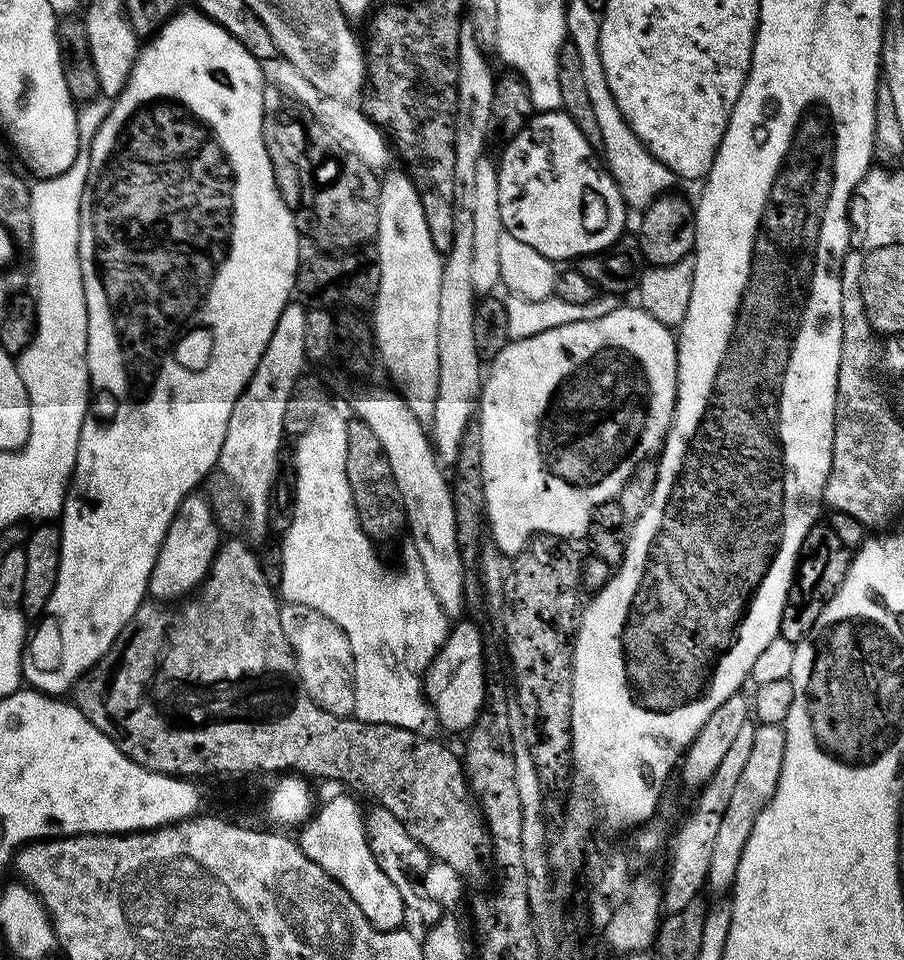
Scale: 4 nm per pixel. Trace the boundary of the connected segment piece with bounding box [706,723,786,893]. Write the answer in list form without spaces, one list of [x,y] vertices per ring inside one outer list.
[[[757,723],[746,766],[730,793],[730,802],[726,802],[726,814],[722,814],[722,822],[718,822],[718,834],[714,834],[714,851],[710,854],[710,870],[706,881],[707,891],[727,893],[736,881],[738,862],[742,858],[742,850],[746,850],[746,838],[750,838],[750,830],[754,830],[758,814],[770,802],[778,786],[778,774],[782,772],[782,754],[786,754],[786,734],[783,727],[778,724]]]

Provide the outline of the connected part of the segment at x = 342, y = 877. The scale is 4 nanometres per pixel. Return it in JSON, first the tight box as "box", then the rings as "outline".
{"box":[298,794,403,932],"outline":[[[345,794],[319,805],[304,821],[299,832],[298,846],[302,854],[318,862],[318,866],[322,866],[322,870],[326,870],[330,878],[344,887],[346,894],[350,894],[350,898],[358,902],[358,910],[366,914],[375,928],[383,932],[394,932],[403,925],[402,897],[374,860],[370,846],[367,845],[365,813],[351,800],[351,795]]]}

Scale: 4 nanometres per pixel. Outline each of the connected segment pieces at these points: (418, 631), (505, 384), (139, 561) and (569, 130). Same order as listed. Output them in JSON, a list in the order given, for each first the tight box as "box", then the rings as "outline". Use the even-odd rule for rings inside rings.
[{"box":[278,416,450,729],"outline":[[[336,416],[319,420],[318,423],[310,430],[306,430],[295,441],[296,444],[296,505],[292,508],[292,521],[288,524],[288,533],[282,539],[282,547],[284,550],[284,573],[282,574],[282,582],[280,583],[278,592],[287,602],[298,602],[302,606],[314,606],[314,610],[318,610],[322,614],[326,614],[326,618],[330,618],[336,623],[346,634],[346,638],[350,642],[350,650],[352,651],[352,661],[356,669],[354,670],[354,682],[356,689],[354,690],[354,702],[356,703],[355,719],[364,720],[367,724],[393,724],[394,726],[402,726],[403,728],[423,729],[424,723],[427,722],[428,716],[430,720],[430,704],[424,693],[424,676],[432,659],[435,658],[436,652],[443,646],[448,638],[450,631],[450,618],[442,610],[442,606],[438,602],[438,598],[434,596],[434,590],[430,588],[426,580],[426,570],[422,570],[422,562],[416,556],[415,552],[405,551],[404,568],[400,568],[395,572],[392,568],[387,568],[380,561],[380,556],[376,553],[377,545],[365,534],[360,525],[360,519],[356,513],[356,503],[352,497],[350,490],[350,482],[346,478],[346,430],[348,425],[345,417]]]},{"box":[478,306,677,557],"outline":[[[617,306],[613,312],[602,318],[570,322],[566,326],[558,326],[554,330],[542,330],[542,334],[534,334],[530,338],[509,339],[507,346],[492,360],[482,380],[478,401],[478,427],[480,430],[480,449],[482,450],[486,532],[487,535],[488,532],[492,535],[491,543],[504,557],[517,556],[528,545],[529,540],[537,534],[561,538],[584,535],[587,537],[593,527],[592,511],[598,506],[602,506],[602,502],[617,499],[622,486],[626,486],[626,482],[632,477],[639,464],[655,457],[663,449],[664,439],[668,437],[668,431],[676,413],[677,339],[677,333],[673,329],[658,322],[658,318],[650,318],[650,314],[646,314],[643,308]]]},{"box":[22,10,300,698],"outline":[[[189,10],[177,11],[175,16],[170,17],[159,32],[155,33],[147,41],[148,44],[139,49],[136,64],[132,67],[130,78],[126,82],[126,86],[120,91],[117,96],[111,101],[111,116],[102,122],[102,126],[98,126],[98,130],[94,134],[91,144],[87,145],[88,150],[88,177],[86,178],[86,186],[82,190],[82,202],[80,203],[80,225],[78,226],[78,262],[82,270],[82,286],[84,287],[84,297],[86,298],[86,314],[88,315],[88,341],[86,342],[86,366],[88,367],[88,383],[90,385],[91,399],[88,402],[88,413],[82,422],[82,434],[78,438],[78,458],[76,459],[76,468],[72,471],[72,483],[68,485],[68,490],[64,498],[64,510],[58,517],[58,527],[60,529],[60,537],[62,538],[62,550],[60,551],[60,565],[58,566],[58,582],[54,586],[54,594],[50,594],[48,599],[48,607],[46,609],[47,618],[41,619],[38,624],[39,631],[37,636],[31,637],[30,643],[26,648],[26,655],[22,661],[22,676],[25,681],[28,680],[33,689],[38,692],[46,692],[50,696],[57,698],[63,697],[65,694],[71,693],[75,689],[76,681],[81,676],[86,675],[92,670],[95,664],[99,664],[111,653],[112,644],[120,637],[120,631],[132,620],[132,615],[140,609],[141,604],[145,603],[146,593],[150,588],[152,572],[156,569],[156,559],[160,553],[162,542],[168,533],[170,522],[176,517],[176,512],[182,506],[184,499],[193,495],[208,479],[210,473],[219,465],[220,451],[222,450],[222,442],[226,438],[226,426],[230,422],[230,410],[234,410],[234,402],[242,394],[242,390],[250,382],[250,378],[254,374],[254,370],[258,366],[258,362],[262,358],[262,354],[266,350],[266,346],[270,342],[270,338],[274,334],[274,326],[278,322],[278,318],[282,314],[282,310],[293,299],[292,290],[297,287],[298,269],[300,264],[300,236],[296,233],[296,220],[293,209],[289,208],[287,202],[280,197],[280,191],[276,185],[276,175],[274,174],[274,166],[268,157],[268,151],[264,145],[264,101],[266,99],[266,83],[264,81],[261,61],[256,60],[242,46],[242,42],[238,42],[229,32],[222,26],[218,26],[218,22],[211,20],[209,16],[203,16],[202,13]],[[48,628],[54,630],[54,634],[46,634]]]},{"box":[498,110,630,262],"outline":[[[563,110],[536,112],[532,119],[510,143],[503,145],[504,152],[498,159],[498,210],[502,210],[505,233],[518,242],[526,242],[554,262],[575,261],[581,256],[602,252],[625,235],[624,223],[630,215],[622,194],[601,161],[594,153],[594,146],[586,140],[572,117]]]}]

